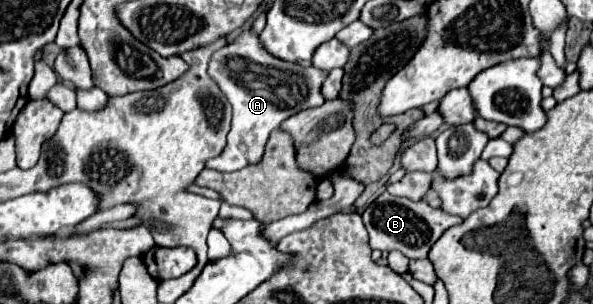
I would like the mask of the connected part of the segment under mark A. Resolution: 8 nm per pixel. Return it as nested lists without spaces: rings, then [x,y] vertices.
[[[245,31],[229,47],[215,51],[209,61],[209,77],[219,85],[233,107],[233,125],[227,135],[225,151],[219,157],[209,159],[207,167],[215,171],[237,171],[259,163],[271,131],[275,131],[291,115],[319,107],[325,101],[321,97],[321,83],[325,81],[325,75],[327,73],[317,71],[315,67],[301,67],[273,59],[267,51],[263,51],[259,39],[251,31]]]

